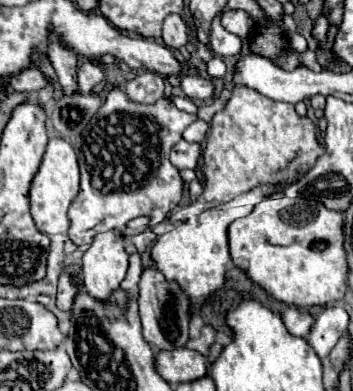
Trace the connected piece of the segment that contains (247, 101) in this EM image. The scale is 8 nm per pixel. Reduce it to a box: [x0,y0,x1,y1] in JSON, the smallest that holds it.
[170,87,322,222]

